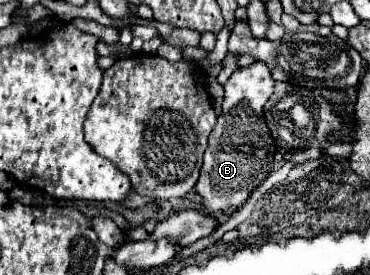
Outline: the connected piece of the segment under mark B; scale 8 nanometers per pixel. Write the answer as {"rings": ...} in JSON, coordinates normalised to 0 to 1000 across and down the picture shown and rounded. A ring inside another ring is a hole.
{"rings":[[[705,222],[684,229],[678,244],[646,251],[608,302],[603,411],[565,491],[543,636],[527,673],[527,702],[543,716],[543,738],[559,760],[559,775],[597,775],[624,789],[641,760],[651,760],[668,738],[673,709],[732,629],[743,578],[743,505],[732,498],[732,476],[716,455],[711,389],[738,345],[738,316],[743,295],[722,236]]]}

